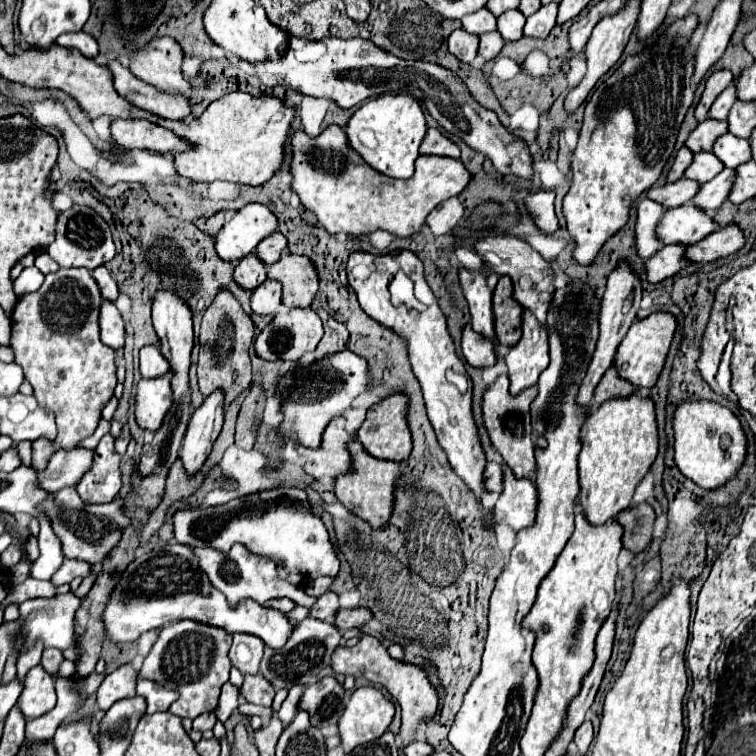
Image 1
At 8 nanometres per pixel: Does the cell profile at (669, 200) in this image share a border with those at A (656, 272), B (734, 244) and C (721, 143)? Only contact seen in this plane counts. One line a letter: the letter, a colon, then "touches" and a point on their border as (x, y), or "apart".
A: apart
B: apart
C: apart

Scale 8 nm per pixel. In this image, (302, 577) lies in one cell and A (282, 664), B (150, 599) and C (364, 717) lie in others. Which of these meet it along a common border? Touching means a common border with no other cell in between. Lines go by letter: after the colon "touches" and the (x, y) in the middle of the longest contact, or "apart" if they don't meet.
A: apart
B: touches (183, 543)
C: apart

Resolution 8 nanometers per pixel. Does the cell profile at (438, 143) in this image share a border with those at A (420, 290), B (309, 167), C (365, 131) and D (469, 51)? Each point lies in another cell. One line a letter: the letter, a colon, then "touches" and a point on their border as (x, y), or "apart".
A: apart
B: touches (439, 156)
C: touches (421, 141)
D: apart

